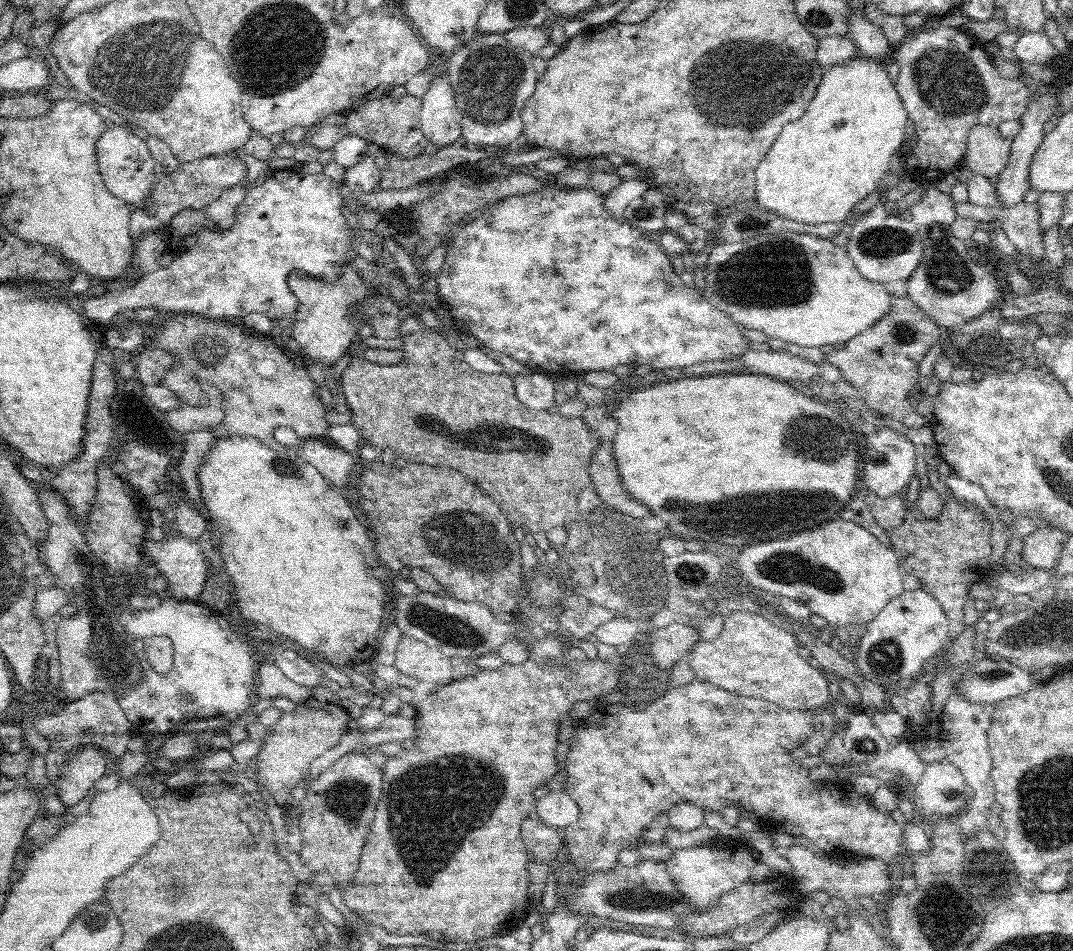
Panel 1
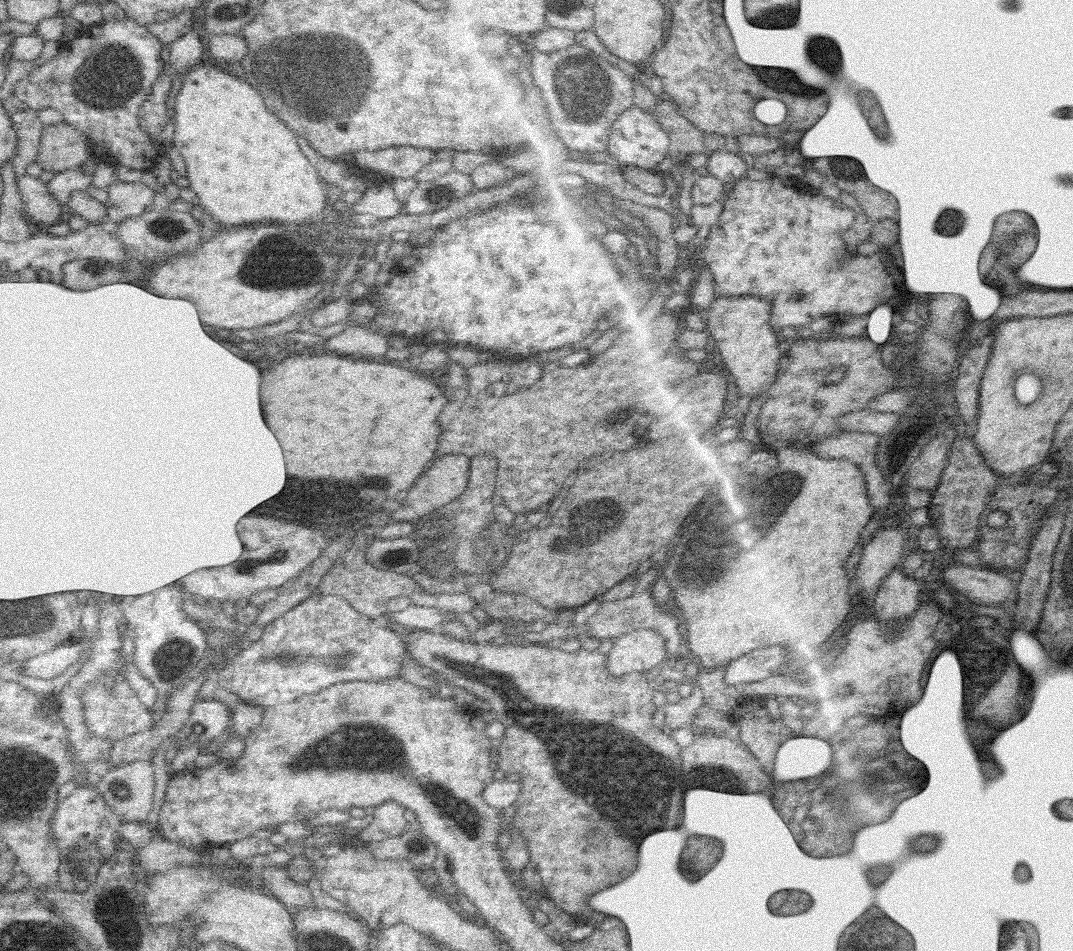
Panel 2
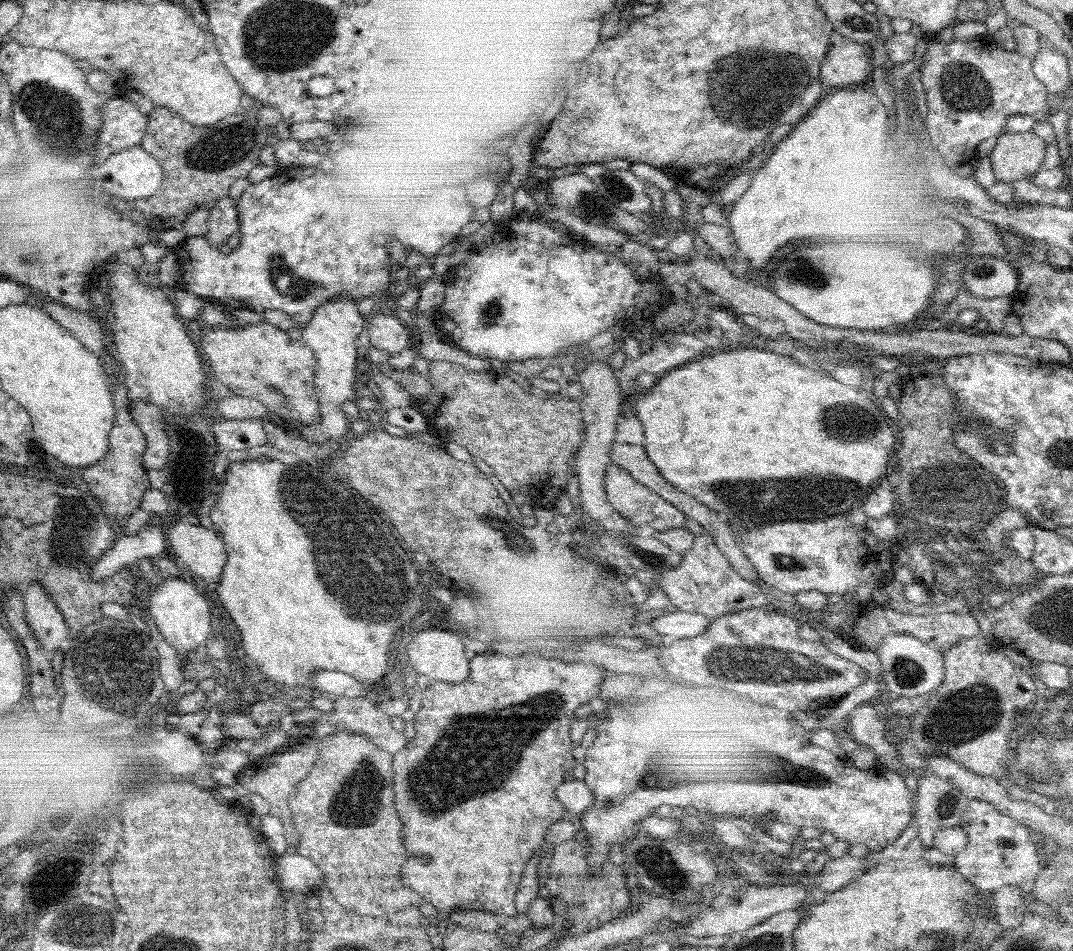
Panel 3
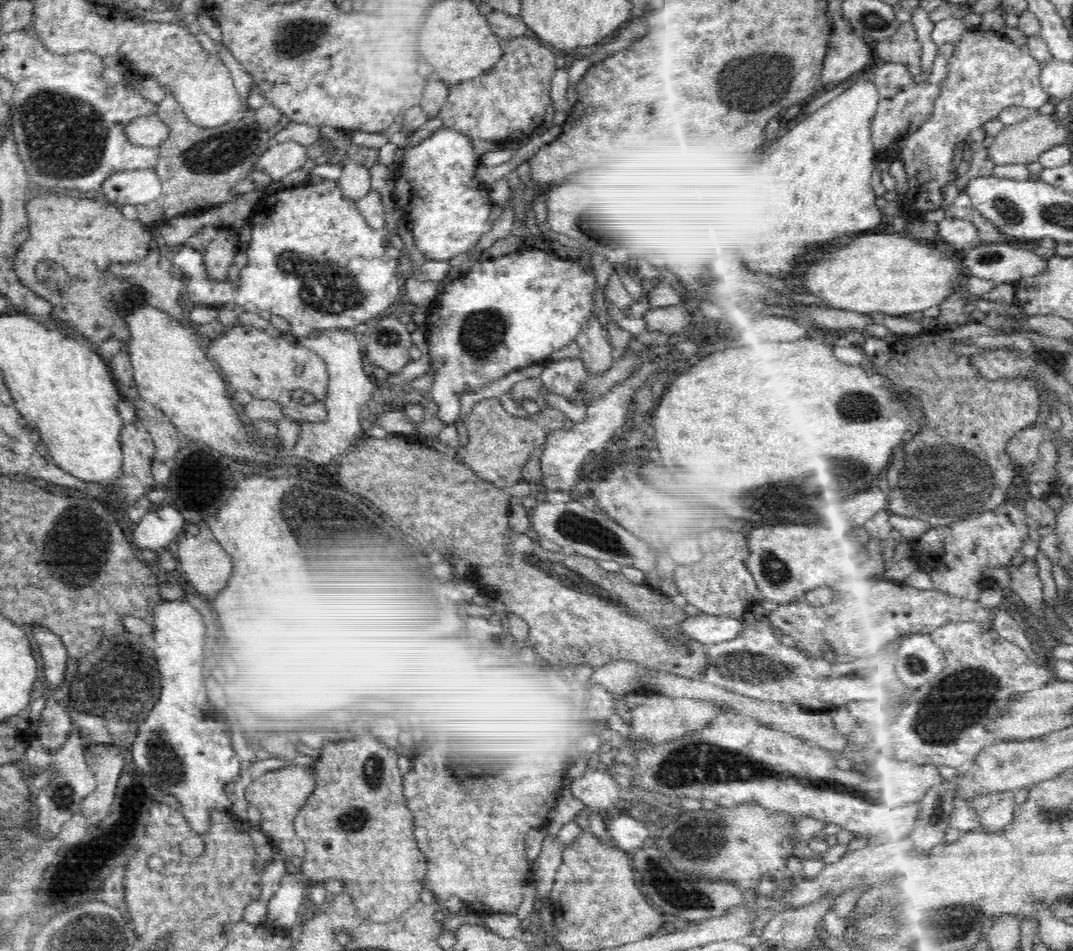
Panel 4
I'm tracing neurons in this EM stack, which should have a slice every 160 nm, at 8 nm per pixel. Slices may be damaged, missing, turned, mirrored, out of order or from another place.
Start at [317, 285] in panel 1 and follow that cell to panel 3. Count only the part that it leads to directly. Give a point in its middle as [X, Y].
[332, 334]

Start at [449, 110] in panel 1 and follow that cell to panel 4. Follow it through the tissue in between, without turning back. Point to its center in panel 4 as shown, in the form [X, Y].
[443, 202]

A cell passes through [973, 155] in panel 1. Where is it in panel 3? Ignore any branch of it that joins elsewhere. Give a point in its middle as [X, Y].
[1018, 156]

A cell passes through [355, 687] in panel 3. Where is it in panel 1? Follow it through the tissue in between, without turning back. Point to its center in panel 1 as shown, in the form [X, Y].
[292, 663]

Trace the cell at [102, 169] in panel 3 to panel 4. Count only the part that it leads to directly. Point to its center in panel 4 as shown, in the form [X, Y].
[137, 187]

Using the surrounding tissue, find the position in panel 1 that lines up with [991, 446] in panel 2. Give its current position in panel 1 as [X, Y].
[85, 437]

